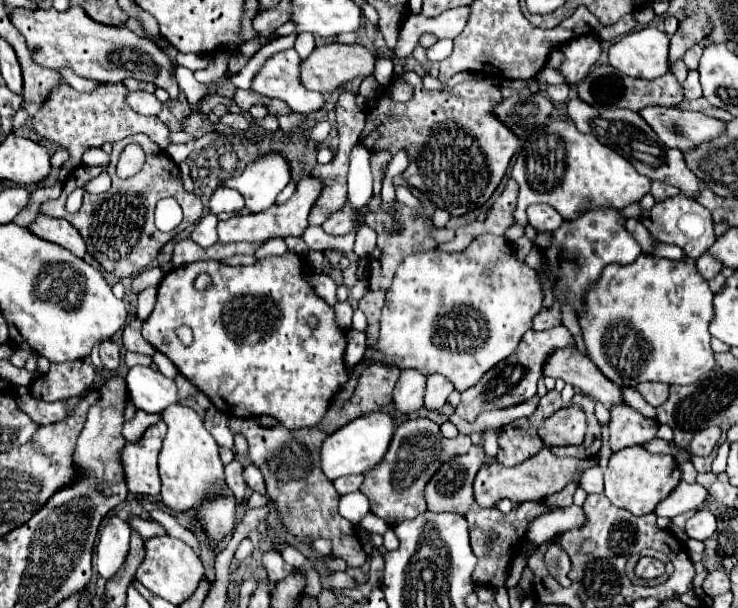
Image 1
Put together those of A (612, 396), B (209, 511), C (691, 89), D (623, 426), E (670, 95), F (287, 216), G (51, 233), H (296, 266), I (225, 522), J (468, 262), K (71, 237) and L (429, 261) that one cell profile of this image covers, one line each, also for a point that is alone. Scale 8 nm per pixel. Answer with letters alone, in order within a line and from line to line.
A
B I
C
D
E
F
G K
H
J L

